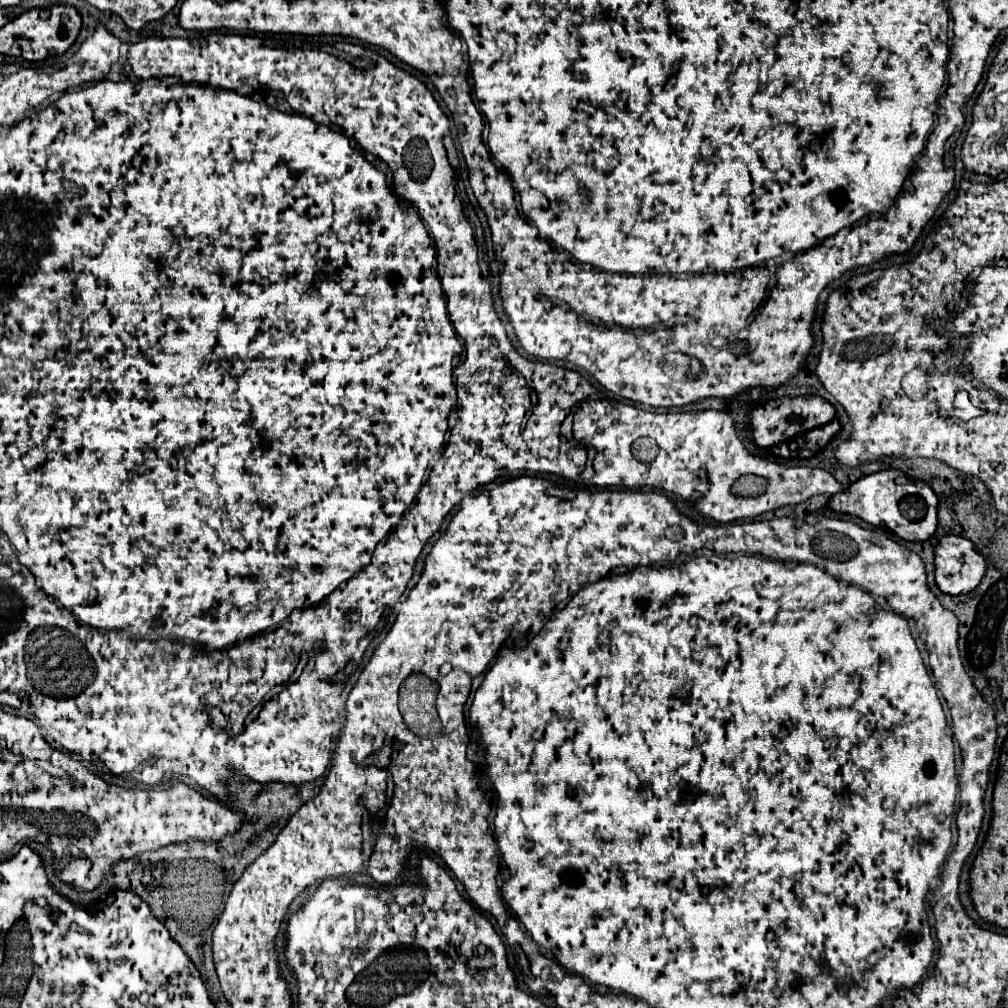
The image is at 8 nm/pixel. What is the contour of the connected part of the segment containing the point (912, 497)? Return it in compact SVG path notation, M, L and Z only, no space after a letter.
M886 469L854 481L848 489L832 495L828 499L828 507L836 513L848 513L860 517L862 521L888 529L904 541L926 541L936 531L936 509L938 497L934 491L920 479L908 477L902 471Z

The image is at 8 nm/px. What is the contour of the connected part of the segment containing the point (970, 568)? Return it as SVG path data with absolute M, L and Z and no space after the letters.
M948 535L934 547L934 581L942 593L970 593L984 577L986 561L974 549L974 543Z

